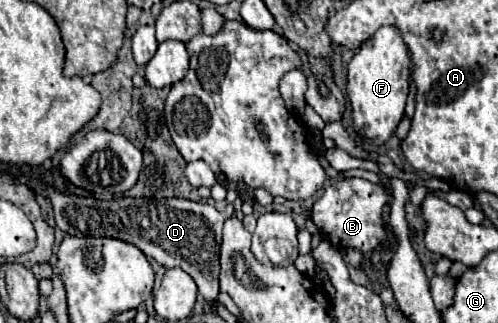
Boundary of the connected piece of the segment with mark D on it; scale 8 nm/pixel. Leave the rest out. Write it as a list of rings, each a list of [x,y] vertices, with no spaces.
[[[45,190],[51,198],[55,222],[69,236],[109,236],[137,246],[149,260],[157,260],[165,268],[183,268],[197,284],[199,294],[213,304],[219,292],[219,244],[225,214],[213,204],[193,202],[183,198],[145,200],[145,198],[121,198],[121,200],[95,200],[59,194]]]

